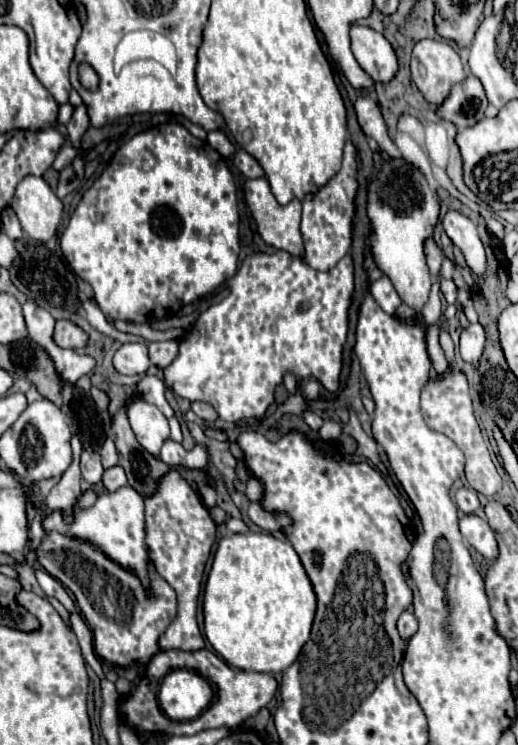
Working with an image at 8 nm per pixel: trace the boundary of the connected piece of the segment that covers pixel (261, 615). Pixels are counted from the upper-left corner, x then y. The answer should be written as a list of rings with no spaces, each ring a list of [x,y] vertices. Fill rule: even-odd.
[[[231,534],[219,540],[203,594],[205,636],[231,666],[249,672],[283,672],[309,640],[317,598],[297,552],[271,534]]]

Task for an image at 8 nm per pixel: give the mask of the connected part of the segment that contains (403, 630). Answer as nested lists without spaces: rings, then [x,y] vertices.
[[[403,612],[401,614],[401,618],[399,618],[399,622],[397,622],[397,628],[399,628],[399,634],[401,634],[401,638],[405,638],[405,640],[409,640],[415,632],[417,632],[417,620],[415,620],[415,616],[413,616],[413,612]]]

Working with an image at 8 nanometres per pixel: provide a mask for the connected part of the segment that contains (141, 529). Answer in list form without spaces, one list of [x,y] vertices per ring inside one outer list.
[[[125,486],[117,492],[99,494],[95,504],[89,508],[77,510],[73,514],[71,522],[63,520],[61,510],[53,510],[51,514],[47,514],[43,518],[41,526],[43,526],[45,534],[51,534],[55,530],[73,540],[87,540],[97,550],[101,550],[109,560],[113,560],[121,568],[137,574],[137,578],[141,580],[143,586],[151,584],[149,552],[145,546],[145,506],[143,506],[143,498],[131,486]]]

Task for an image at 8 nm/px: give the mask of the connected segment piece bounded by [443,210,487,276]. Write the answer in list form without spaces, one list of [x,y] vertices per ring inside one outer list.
[[[449,210],[443,216],[443,228],[445,228],[445,234],[453,240],[453,244],[462,251],[467,260],[467,266],[473,270],[473,274],[481,276],[485,272],[487,259],[475,224],[467,216],[455,210]]]

